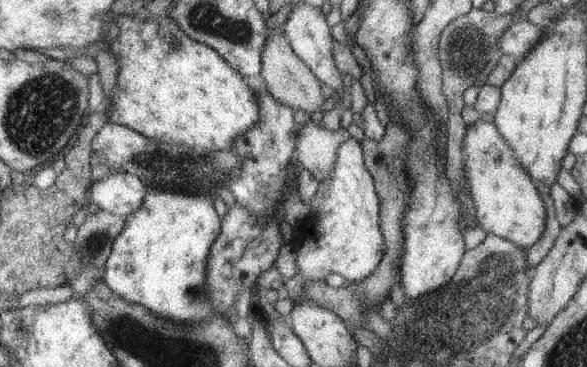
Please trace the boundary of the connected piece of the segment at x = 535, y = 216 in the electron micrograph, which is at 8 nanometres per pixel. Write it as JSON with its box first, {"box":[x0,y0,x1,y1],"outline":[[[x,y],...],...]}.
{"box":[460,119,547,250],"outline":[[[478,119],[467,126],[460,148],[464,182],[476,204],[478,226],[486,234],[508,240],[521,250],[531,248],[543,236],[547,213],[535,182],[516,163],[493,122]]]}

